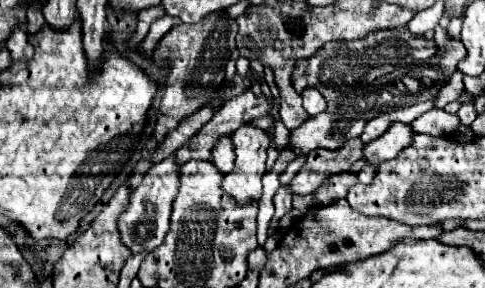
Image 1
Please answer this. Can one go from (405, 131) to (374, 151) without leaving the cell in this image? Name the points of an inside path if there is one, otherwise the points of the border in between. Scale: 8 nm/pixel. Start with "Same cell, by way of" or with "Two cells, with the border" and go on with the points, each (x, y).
Same cell, by way of (388, 144)

